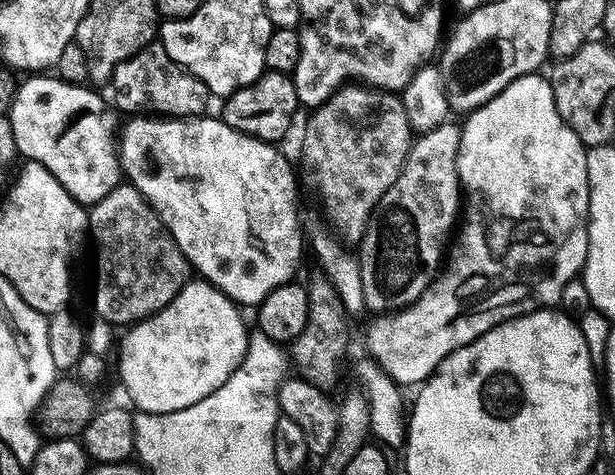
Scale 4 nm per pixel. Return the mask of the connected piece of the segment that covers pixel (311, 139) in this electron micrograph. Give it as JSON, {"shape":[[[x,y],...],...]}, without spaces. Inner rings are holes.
{"shape":[[[344,85],[308,115],[311,116],[308,117],[307,128],[303,131],[302,182],[304,179],[308,189],[315,191],[320,205],[323,206],[324,217],[336,231],[334,234],[344,244],[358,245],[363,242],[363,235],[374,216],[375,206],[379,204],[389,185],[397,181],[407,160],[413,132],[409,117],[405,117],[405,105],[394,91],[381,91],[378,87],[366,85]]]}

